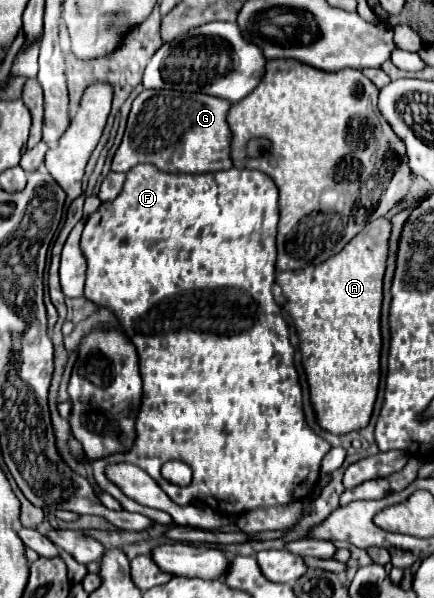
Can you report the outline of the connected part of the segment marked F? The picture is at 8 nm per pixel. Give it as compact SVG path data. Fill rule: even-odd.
M150 164L134 166L126 174L126 182L124 182L124 188L118 194L118 198L112 202L102 202L98 212L94 212L86 220L82 240L80 240L80 248L82 248L82 254L86 258L84 296L90 302L108 306L116 314L122 330L126 332L126 336L132 340L132 344L138 350L143 390L142 398L140 398L140 410L136 416L136 442L134 442L132 450L122 452L122 454L112 454L110 458L102 458L102 460L88 460L88 456L84 454L84 448L80 446L80 442L76 438L68 440L68 448L78 462L90 462L90 466L94 470L96 484L104 492L112 494L122 504L122 510L144 514L158 524L168 524L164 512L146 508L138 502L132 502L110 480L106 480L104 466L112 464L112 462L130 462L130 464L140 466L144 472L148 472L158 482L158 486L170 496L170 500L180 504L180 506L186 506L198 498L204 504L208 504L212 510L216 510L218 514L226 514L226 516L244 514L244 512L250 512L254 508L280 506L280 504L304 500L316 488L316 484L320 480L320 462L322 462L324 454L330 450L330 444L306 428L304 414L302 414L302 390L300 390L298 374L296 374L296 368L292 362L294 348L288 340L288 324L280 314L280 306L272 298L274 272L276 272L274 270L274 264L276 264L276 224L278 224L278 190L276 190L274 182L258 170L230 168L226 172L208 172L208 174L192 176L192 174L166 174L166 172L156 170ZM170 460L180 460L192 468L192 472L194 472L192 486L180 488L180 486L174 486L170 482L164 482L160 468L164 462L170 462Z

